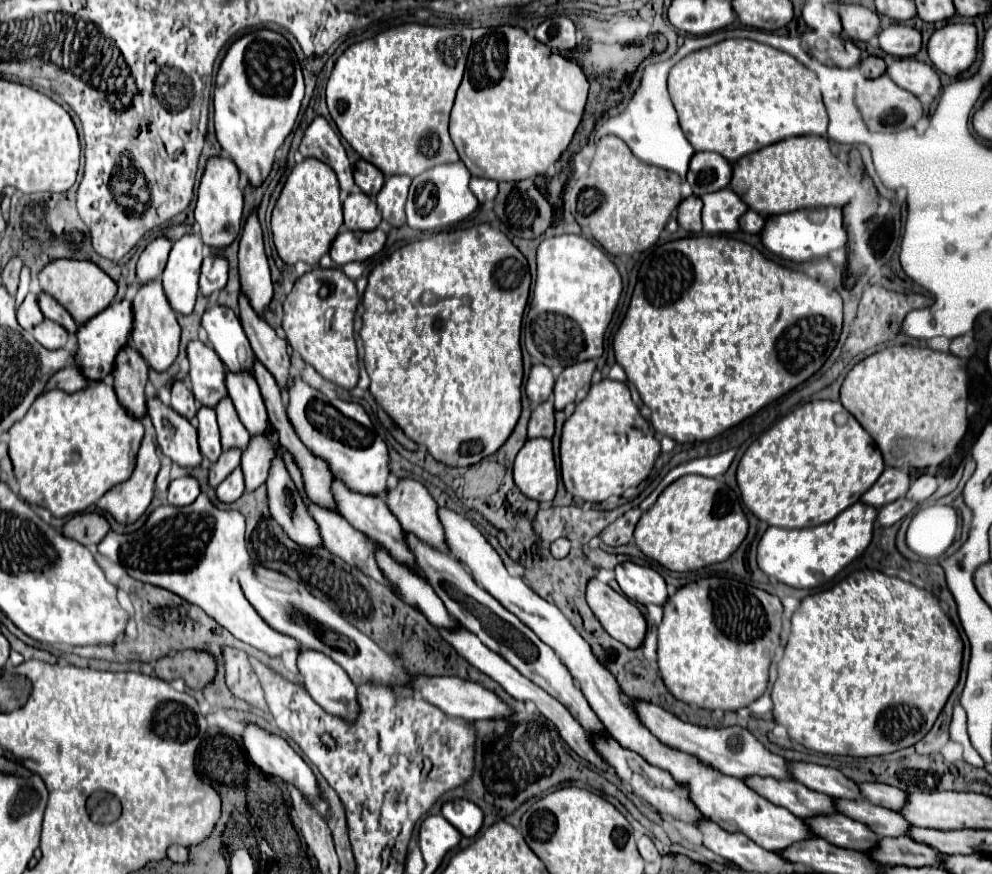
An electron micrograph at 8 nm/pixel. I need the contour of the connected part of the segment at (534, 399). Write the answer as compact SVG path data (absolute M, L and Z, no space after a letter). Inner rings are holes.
M535 364L531 368L531 374L527 378L527 386L525 386L525 394L527 398L531 400L533 406L545 402L551 392L553 392L553 384L555 384L555 378L551 374L551 370L543 364Z

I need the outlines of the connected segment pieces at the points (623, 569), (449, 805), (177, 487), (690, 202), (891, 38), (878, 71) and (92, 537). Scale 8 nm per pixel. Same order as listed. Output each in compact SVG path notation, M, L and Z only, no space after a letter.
M623 562L615 568L617 582L623 594L639 604L659 604L667 602L667 588L665 580L659 572L647 566L639 566L635 562Z
M455 798L445 802L441 806L441 814L463 834L463 836L475 836L477 830L483 824L483 812L481 808L477 808L477 804L463 800L463 798Z
M185 476L177 478L169 484L169 504L171 506L187 506L193 504L199 496L199 484L195 478Z
M689 196L683 198L679 208L677 208L677 222L683 230L687 232L701 232L703 224L701 224L701 208L703 202L699 196Z
M891 24L877 34L879 48L891 56L911 58L921 48L921 34L907 24Z
M867 56L865 60L861 60L859 68L867 78L877 78L877 76L885 74L885 62L877 56Z
M97 512L77 514L63 526L65 536L69 536L71 540L77 540L79 544L83 544L87 548L97 546L107 536L109 530L111 528L109 528L107 518Z

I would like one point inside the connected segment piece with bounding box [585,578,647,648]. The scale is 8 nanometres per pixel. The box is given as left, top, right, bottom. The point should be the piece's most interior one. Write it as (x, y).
(619, 617)

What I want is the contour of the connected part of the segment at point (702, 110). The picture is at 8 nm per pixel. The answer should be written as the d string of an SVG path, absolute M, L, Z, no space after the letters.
M733 38L691 52L669 72L669 96L677 110L681 130L691 146L701 152L717 152L729 162L791 136L825 136L827 132L827 112L817 76L793 56L755 40Z

